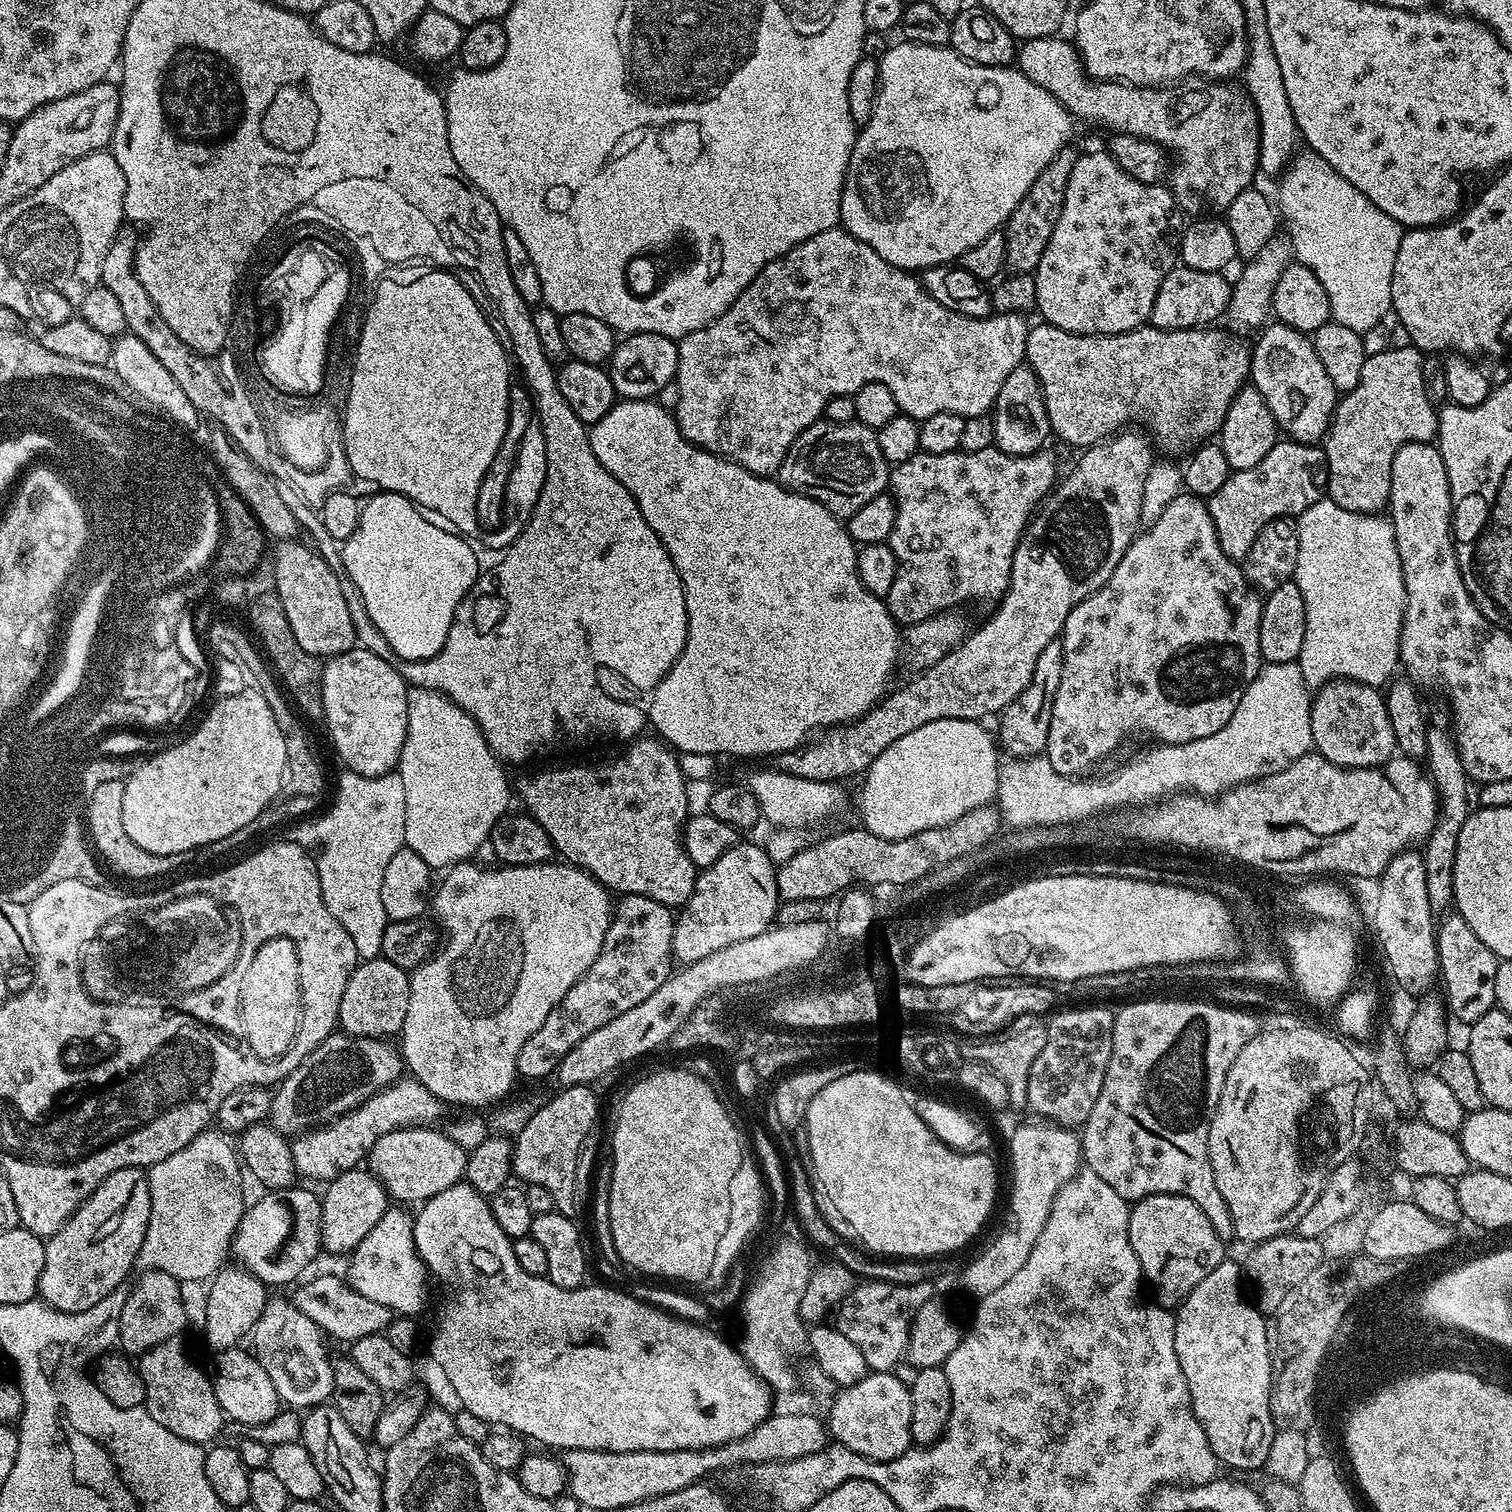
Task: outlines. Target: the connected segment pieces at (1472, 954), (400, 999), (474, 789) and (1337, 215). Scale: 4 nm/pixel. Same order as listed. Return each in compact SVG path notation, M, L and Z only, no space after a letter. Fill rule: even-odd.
M1451 914L1444 921L1439 921L1436 933L1436 955L1438 957L1438 976L1444 979L1443 999L1446 1001L1447 1011L1451 1019L1458 1022L1461 1016L1474 1016L1476 1019L1482 1018L1492 1008L1497 1007L1495 996L1495 975L1501 961L1470 930L1470 922L1458 914Z
M377 958L357 963L348 975L346 990L342 994L339 1027L350 1036L374 1036L377 1038L392 1038L404 1026L410 990L407 971L394 962Z
M409 687L408 733L400 751L398 771L406 786L405 845L432 870L447 869L473 859L480 847L489 843L492 827L509 811L508 780L501 763L484 737L476 719L466 710L432 688Z
M1311 150L1302 152L1293 155L1292 159L1288 161L1282 175L1279 177L1279 180L1281 179L1280 189L1277 190L1276 196L1274 195L1275 203L1278 205L1278 216L1282 221L1282 228L1288 231L1286 239L1292 249L1295 263L1314 270L1314 278L1318 278L1318 282L1322 282L1322 290L1326 290L1326 298L1330 302L1331 319L1337 320L1342 326L1350 326L1350 330L1363 334L1366 330L1377 327L1383 321L1380 319L1392 312L1394 258L1398 258L1398 246L1402 242L1405 229L1394 218L1390 218L1390 214L1378 210L1378 206L1374 206L1374 202L1370 202L1370 198L1366 198L1366 194L1362 194L1362 190L1358 190L1346 178L1342 178L1342 174L1334 171L1316 152Z

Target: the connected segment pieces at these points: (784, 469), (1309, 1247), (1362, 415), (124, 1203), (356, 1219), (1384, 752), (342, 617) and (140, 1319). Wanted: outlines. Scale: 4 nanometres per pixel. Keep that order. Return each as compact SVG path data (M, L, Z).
M817 422L802 430L800 437L792 443L780 467L778 480L787 491L800 492L803 496L808 496L811 500L816 500L822 506L829 508L835 516L847 518L889 487L890 465L878 446L875 431L867 428L865 424Z
M1293 1233L1287 1235L1281 1234L1272 1236L1268 1240L1261 1241L1253 1245L1249 1250L1245 1260L1242 1260L1242 1270L1245 1277L1252 1282L1254 1286L1254 1303L1259 1309L1261 1315L1272 1316L1281 1311L1283 1304L1300 1288L1303 1278L1314 1268L1314 1264L1318 1261L1318 1257L1323 1256L1324 1246L1318 1239L1310 1239L1305 1236L1298 1236Z
M1389 346L1384 351L1367 357L1358 386L1339 397L1336 411L1332 413L1332 422L1322 444L1328 470L1326 496L1350 512L1383 513L1390 494L1394 454L1398 454L1404 444L1432 442L1437 439L1438 412L1435 407L1432 409L1432 400L1424 385L1426 356L1415 346L1407 347Z
M123 1168L110 1174L83 1204L69 1217L68 1221L52 1236L47 1237L44 1246L44 1269L40 1279L39 1295L43 1303L60 1312L81 1312L90 1310L94 1302L102 1302L106 1294L125 1283L132 1263L137 1263L140 1247L146 1238L146 1226L150 1214L150 1188L143 1168Z
M357 1166L350 1168L339 1176L327 1181L325 1192L322 1192L320 1209L322 1210L322 1222L320 1223L320 1242L325 1253L333 1252L334 1255L351 1254L378 1226L378 1218L390 1207L390 1197L380 1185L380 1179L373 1176L371 1171Z
M1329 680L1312 696L1310 730L1315 751L1339 768L1384 766L1397 751L1381 689L1357 680Z
M281 540L272 552L272 576L276 579L274 595L279 600L286 618L290 622L290 630L294 630L294 638L298 638L298 646L317 658L331 658L357 647L356 627L352 621L353 609L348 608L348 600L344 597L344 588L332 568L316 552L311 552L306 545L296 540Z
M145 1269L135 1286L129 1289L119 1322L118 1344L130 1356L140 1356L160 1344L181 1335L186 1324L186 1310L182 1304L181 1283L162 1271Z

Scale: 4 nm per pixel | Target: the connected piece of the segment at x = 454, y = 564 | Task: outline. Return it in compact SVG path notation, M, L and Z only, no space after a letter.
M396 492L373 493L359 512L358 524L342 548L342 564L358 588L361 607L386 638L395 657L428 660L440 652L458 605L479 579L482 568L478 566L478 558L465 537L436 523L412 501Z

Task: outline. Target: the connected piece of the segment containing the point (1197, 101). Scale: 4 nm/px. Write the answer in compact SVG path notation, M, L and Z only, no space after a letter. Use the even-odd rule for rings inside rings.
M1059 35L1055 36L1043 36L1037 40L1025 40L1019 45L1018 48L1018 67L1021 72L1024 73L1026 78L1030 78L1030 82L1034 82L1038 86L1042 86L1052 95L1057 102L1063 106L1068 112L1071 112L1073 117L1077 121L1080 120L1093 120L1096 124L1105 124L1108 128L1113 128L1111 131L1116 134L1123 134L1125 136L1140 136L1143 140L1153 140L1161 148L1172 152L1176 155L1176 161L1171 161L1170 171L1166 176L1166 184L1170 189L1173 198L1176 199L1176 207L1181 213L1189 212L1189 217L1192 218L1204 218L1209 214L1224 214L1227 212L1228 207L1234 202L1234 198L1237 198L1238 194L1246 191L1248 187L1253 183L1252 175L1257 175L1258 165L1260 162L1260 142L1258 139L1258 129L1256 127L1256 114L1251 103L1244 102L1244 105L1239 108L1236 105L1236 92L1231 88L1231 83L1228 82L1204 82L1201 88L1191 88L1188 82L1180 82L1175 86L1129 86L1127 84L1121 84L1119 82L1113 82L1110 80L1094 80L1084 70L1083 63L1080 58L1079 52L1071 43L1068 44L1064 40L1060 40Z

